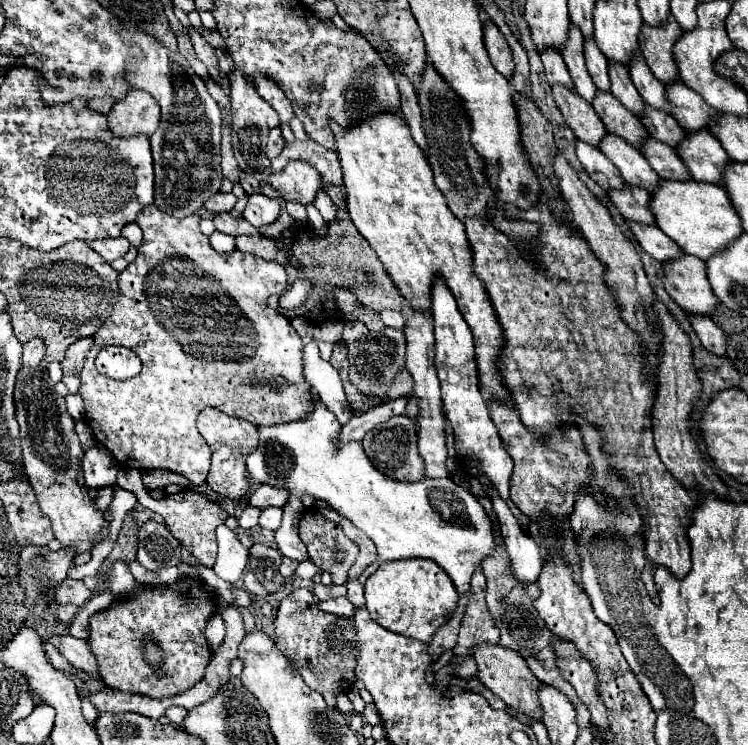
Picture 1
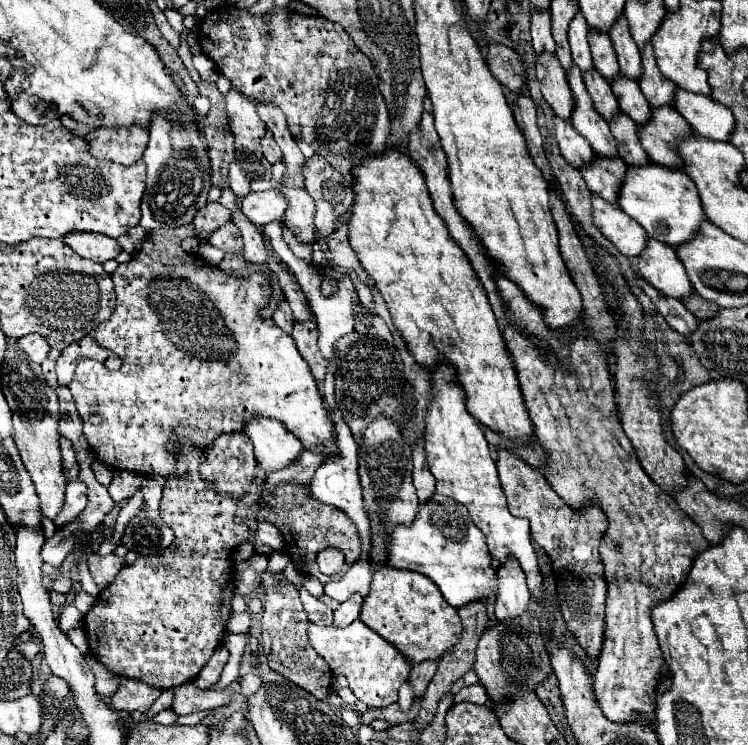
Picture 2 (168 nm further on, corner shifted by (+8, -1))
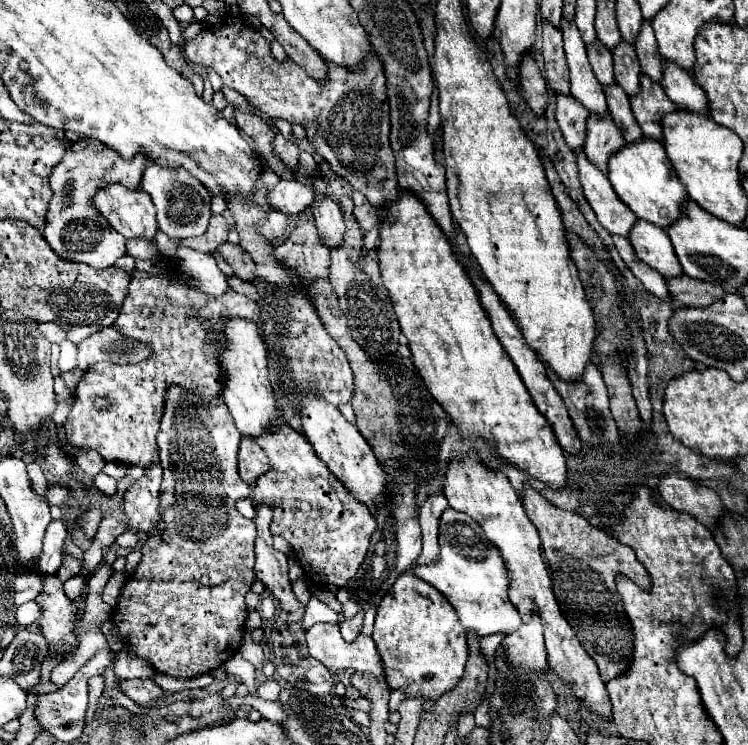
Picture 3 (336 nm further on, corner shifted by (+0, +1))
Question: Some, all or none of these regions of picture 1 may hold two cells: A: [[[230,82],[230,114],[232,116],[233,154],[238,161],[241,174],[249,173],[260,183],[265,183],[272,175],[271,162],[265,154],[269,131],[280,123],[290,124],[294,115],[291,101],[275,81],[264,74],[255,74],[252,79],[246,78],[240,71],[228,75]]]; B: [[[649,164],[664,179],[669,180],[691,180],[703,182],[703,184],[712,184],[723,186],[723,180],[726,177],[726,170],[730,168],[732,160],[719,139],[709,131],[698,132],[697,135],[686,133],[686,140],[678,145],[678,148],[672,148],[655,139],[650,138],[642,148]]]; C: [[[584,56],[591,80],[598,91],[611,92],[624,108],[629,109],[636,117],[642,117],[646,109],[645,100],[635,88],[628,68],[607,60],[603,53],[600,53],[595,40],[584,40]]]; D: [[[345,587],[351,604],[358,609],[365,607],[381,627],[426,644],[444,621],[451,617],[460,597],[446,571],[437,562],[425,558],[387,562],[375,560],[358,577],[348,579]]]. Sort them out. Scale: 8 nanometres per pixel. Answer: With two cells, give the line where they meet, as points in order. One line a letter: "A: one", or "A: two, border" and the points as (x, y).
A: two, border (251, 79), (256, 91), (277, 113), (280, 122)
B: two, border (676, 148), (676, 153), (692, 177)
C: two, border (611, 63), (608, 66), (610, 91)
D: two, border (380, 562), (377, 568), (364, 581), (363, 596), (365, 606)

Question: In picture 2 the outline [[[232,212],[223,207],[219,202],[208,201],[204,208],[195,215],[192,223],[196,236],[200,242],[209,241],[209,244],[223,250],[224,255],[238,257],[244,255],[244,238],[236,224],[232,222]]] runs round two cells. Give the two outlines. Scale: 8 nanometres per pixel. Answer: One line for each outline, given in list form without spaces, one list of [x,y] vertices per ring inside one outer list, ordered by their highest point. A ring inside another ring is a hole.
[[[208,201],[204,208],[195,215],[192,223],[196,236],[200,242],[208,241],[211,234],[218,230],[223,224],[230,222],[232,212],[223,207],[219,202]]]
[[[227,222],[215,230],[208,239],[209,244],[223,250],[224,255],[238,257],[244,255],[244,238],[236,224]]]

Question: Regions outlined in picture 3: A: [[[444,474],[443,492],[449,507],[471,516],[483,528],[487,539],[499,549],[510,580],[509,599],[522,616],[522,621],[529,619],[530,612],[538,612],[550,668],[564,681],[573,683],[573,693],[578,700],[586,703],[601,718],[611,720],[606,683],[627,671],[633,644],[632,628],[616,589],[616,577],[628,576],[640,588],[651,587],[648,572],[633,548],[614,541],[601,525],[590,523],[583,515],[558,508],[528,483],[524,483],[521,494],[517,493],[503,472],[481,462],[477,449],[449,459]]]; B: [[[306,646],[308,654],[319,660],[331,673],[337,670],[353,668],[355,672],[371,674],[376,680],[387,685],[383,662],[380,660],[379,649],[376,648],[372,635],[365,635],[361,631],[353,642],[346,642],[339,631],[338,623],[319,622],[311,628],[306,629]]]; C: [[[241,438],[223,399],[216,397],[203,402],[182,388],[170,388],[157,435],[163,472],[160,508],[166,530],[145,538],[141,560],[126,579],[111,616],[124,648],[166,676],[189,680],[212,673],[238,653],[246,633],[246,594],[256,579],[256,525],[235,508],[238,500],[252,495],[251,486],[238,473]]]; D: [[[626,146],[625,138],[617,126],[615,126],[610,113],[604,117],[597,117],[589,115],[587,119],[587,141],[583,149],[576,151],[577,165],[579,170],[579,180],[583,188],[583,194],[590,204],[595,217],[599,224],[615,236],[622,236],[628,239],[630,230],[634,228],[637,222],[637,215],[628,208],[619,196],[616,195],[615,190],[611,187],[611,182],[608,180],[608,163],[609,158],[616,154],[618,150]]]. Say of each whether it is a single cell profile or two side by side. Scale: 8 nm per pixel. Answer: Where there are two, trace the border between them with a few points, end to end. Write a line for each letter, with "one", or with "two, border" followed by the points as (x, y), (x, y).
A: two, border (520, 494), (522, 508), (538, 533), (558, 608), (582, 647), (596, 664), (605, 683)
B: one
C: one
D: two, border (583, 149), (584, 155), (590, 162), (607, 176)

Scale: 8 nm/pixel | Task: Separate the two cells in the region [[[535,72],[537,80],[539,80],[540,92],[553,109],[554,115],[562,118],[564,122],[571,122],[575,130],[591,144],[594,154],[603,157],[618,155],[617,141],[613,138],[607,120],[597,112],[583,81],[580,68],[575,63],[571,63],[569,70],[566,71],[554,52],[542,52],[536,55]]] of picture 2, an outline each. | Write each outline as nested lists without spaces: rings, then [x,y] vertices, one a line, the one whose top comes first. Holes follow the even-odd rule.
[[[542,52],[536,55],[535,72],[539,80],[540,92],[553,109],[554,115],[564,122],[571,122],[574,109],[574,97],[569,88],[566,70],[554,52]]]
[[[571,63],[566,74],[575,100],[573,113],[571,113],[571,125],[591,144],[594,154],[603,157],[618,155],[617,141],[613,138],[607,120],[597,112],[580,68],[575,63]]]

